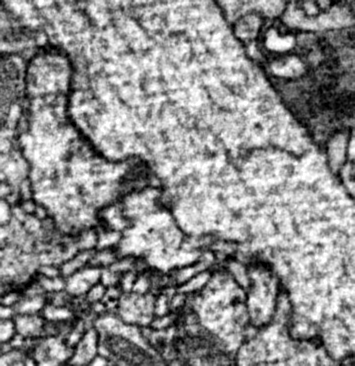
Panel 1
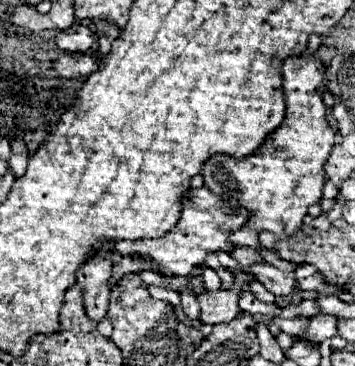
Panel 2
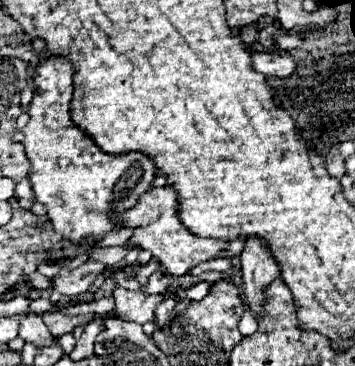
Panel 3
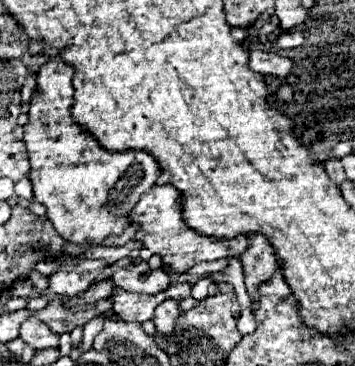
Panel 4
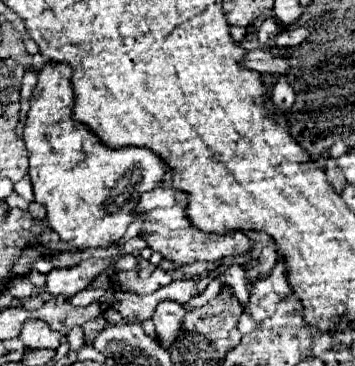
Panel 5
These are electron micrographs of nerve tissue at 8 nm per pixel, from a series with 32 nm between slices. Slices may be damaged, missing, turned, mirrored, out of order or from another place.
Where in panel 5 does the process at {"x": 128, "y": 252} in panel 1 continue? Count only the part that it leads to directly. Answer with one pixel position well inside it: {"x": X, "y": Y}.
{"x": 169, "y": 230}

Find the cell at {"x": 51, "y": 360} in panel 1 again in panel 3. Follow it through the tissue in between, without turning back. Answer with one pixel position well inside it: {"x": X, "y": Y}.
{"x": 45, "y": 357}

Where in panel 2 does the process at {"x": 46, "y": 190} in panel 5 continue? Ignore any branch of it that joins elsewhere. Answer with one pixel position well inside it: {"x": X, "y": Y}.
{"x": 275, "y": 185}

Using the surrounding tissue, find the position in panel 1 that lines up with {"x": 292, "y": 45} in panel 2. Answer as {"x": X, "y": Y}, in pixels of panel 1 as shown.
{"x": 62, "y": 45}

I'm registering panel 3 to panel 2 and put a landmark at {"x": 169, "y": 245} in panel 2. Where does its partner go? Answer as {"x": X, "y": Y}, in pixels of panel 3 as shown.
{"x": 185, "y": 245}

